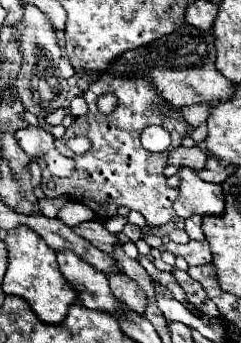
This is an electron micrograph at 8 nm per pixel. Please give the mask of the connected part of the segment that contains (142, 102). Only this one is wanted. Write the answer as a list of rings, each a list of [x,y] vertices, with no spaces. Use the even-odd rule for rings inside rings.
[[[103,75],[101,79],[91,83],[89,91],[83,95],[83,99],[89,105],[89,113],[85,117],[77,117],[73,121],[71,129],[67,131],[67,135],[55,141],[59,153],[65,157],[71,157],[75,161],[75,171],[65,179],[53,177],[53,175],[43,175],[41,189],[43,189],[45,197],[53,199],[53,197],[65,195],[77,203],[89,205],[89,209],[93,209],[93,213],[103,221],[117,215],[117,209],[121,205],[129,207],[133,211],[139,211],[147,219],[149,225],[161,227],[165,223],[173,221],[173,217],[175,217],[173,201],[177,199],[179,189],[169,187],[167,177],[163,175],[163,169],[167,167],[169,151],[163,151],[163,153],[145,151],[141,145],[141,131],[147,125],[161,125],[163,129],[169,131],[171,149],[175,149],[181,145],[181,139],[189,135],[193,125],[189,125],[183,119],[181,109],[169,105],[163,97],[157,97],[155,91],[157,89],[153,89],[153,85],[149,85],[149,81],[137,81],[137,77],[133,79],[133,77]],[[109,91],[119,97],[119,105],[113,113],[103,115],[97,109],[97,97],[103,93],[109,93]],[[73,135],[89,137],[93,143],[91,151],[85,155],[73,155],[65,147],[65,139],[73,137]]]

